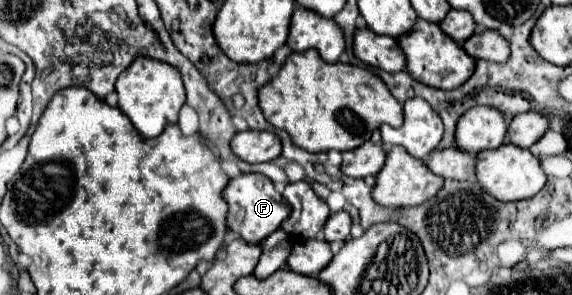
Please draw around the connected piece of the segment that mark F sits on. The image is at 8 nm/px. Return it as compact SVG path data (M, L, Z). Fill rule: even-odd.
M242 174L232 178L224 190L224 200L228 202L228 228L238 232L246 242L262 242L268 234L272 234L290 214L288 200L274 188L274 182L264 174ZM240 212L240 220L238 220Z

